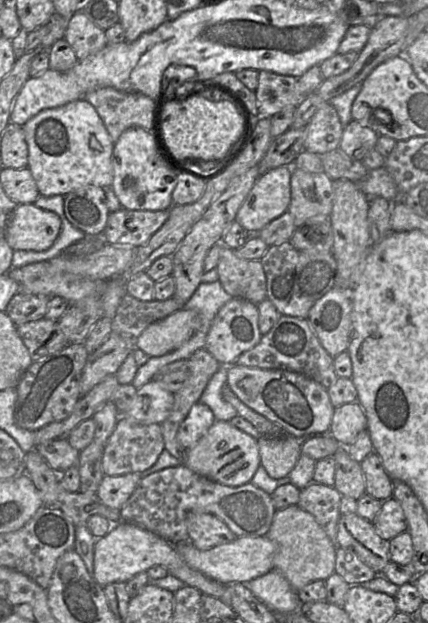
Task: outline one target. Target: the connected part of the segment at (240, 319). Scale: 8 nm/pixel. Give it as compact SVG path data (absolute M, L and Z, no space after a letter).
M231 298L213 319L206 337L205 349L220 364L230 366L243 352L253 348L260 341L261 336L257 304L241 298Z

